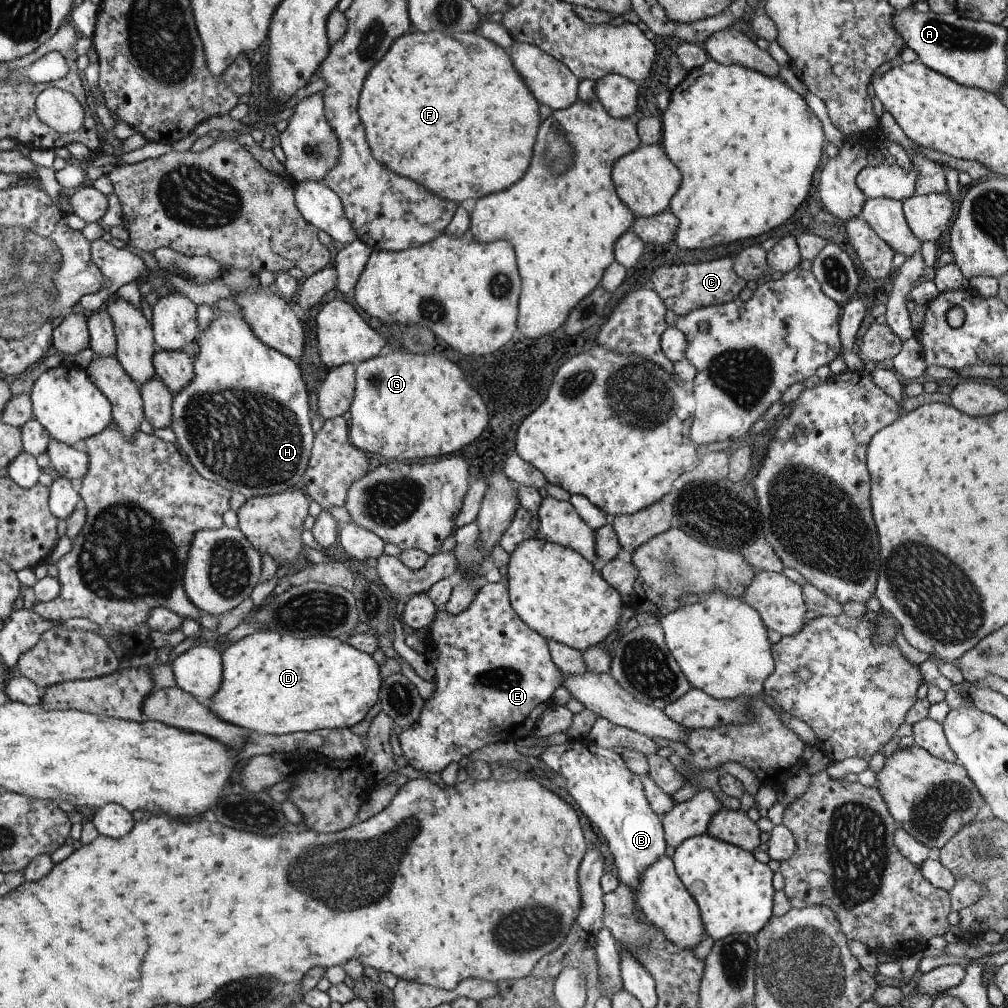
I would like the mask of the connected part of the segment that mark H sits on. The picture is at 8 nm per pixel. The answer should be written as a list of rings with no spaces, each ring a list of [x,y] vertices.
[[[215,316],[212,322],[198,334],[197,353],[195,354],[194,362],[194,378],[189,382],[188,386],[180,393],[173,395],[172,401],[172,428],[177,438],[177,445],[182,447],[182,452],[190,457],[192,465],[205,478],[210,481],[217,482],[220,486],[225,486],[228,490],[235,490],[244,494],[246,499],[273,495],[281,493],[296,487],[300,482],[300,478],[305,476],[304,470],[309,468],[308,458],[310,458],[310,450],[314,440],[314,432],[310,426],[310,398],[308,398],[308,390],[302,378],[302,370],[299,364],[294,364],[294,360],[289,355],[282,354],[281,351],[274,350],[274,347],[266,346],[261,339],[254,334],[252,327],[246,322],[246,319],[241,316]]]

